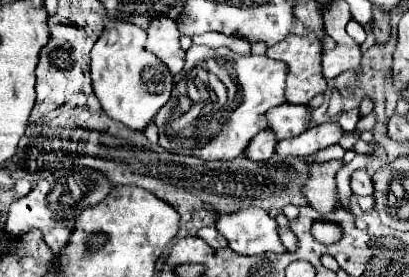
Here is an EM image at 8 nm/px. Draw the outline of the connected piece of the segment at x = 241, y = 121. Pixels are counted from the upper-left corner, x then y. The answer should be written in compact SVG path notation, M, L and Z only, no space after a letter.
M220 49L220 51L230 53L226 61L234 63L236 83L240 85L240 91L242 91L242 103L234 111L226 113L228 115L226 119L232 123L228 123L228 127L218 127L218 133L168 133L168 121L172 119L172 115L156 117L154 121L156 121L158 131L160 131L160 147L164 151L182 153L182 155L196 155L204 161L236 159L238 155L244 153L244 149L248 147L248 141L258 131L266 129L266 111L284 103L284 85L286 85L286 73L288 73L288 67L284 61L276 61L276 59L270 59L266 55L240 57L240 55L232 53L230 49Z

